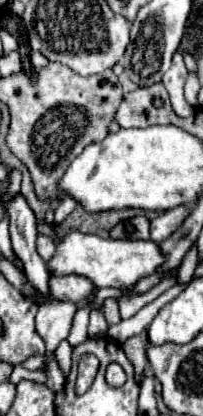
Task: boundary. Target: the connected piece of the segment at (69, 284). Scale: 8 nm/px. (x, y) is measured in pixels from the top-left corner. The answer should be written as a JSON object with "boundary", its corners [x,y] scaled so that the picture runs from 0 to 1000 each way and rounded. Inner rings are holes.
{"boundary":[[[330,661],[330,666],[251,666],[251,709],[300,724],[360,724],[409,728],[438,719],[448,704],[478,700],[478,690],[399,661]]]}

